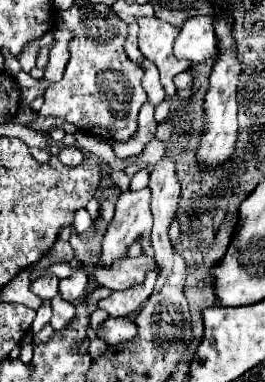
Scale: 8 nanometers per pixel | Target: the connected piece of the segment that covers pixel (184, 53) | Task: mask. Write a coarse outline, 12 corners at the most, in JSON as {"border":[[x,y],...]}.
{"border":[[211,16],[189,18],[175,56],[203,62],[217,52]]}

